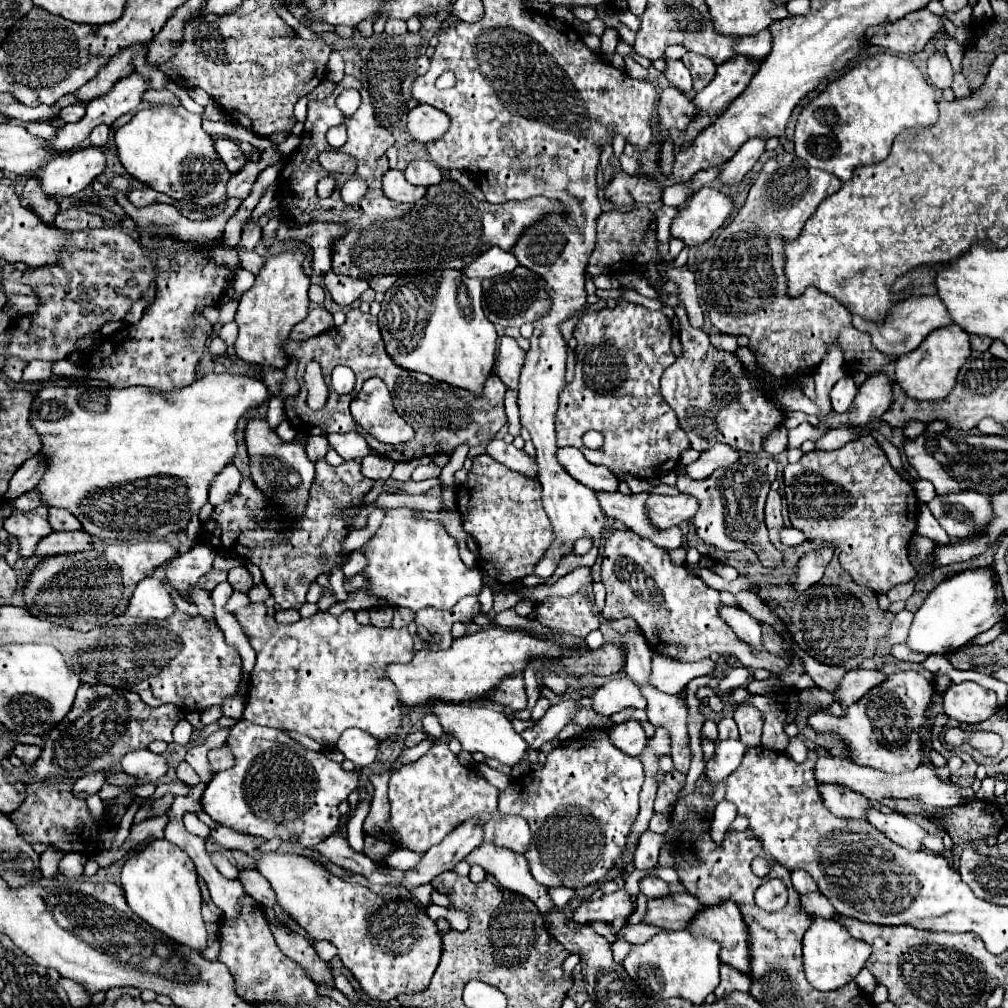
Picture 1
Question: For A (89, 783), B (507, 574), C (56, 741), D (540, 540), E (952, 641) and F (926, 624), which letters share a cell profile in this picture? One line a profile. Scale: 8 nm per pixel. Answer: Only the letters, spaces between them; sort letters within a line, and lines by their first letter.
A
B D
C
E F

